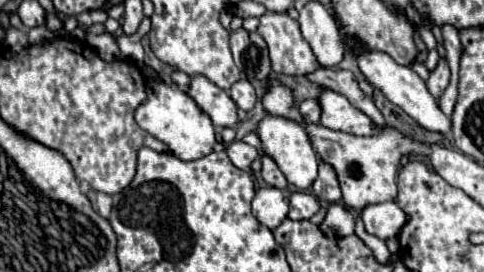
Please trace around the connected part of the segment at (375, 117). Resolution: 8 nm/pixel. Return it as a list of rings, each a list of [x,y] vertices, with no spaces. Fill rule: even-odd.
[[[317,69],[315,73],[307,75],[309,81],[317,83],[317,85],[325,85],[337,93],[341,93],[343,97],[347,97],[351,101],[353,107],[357,107],[359,111],[363,111],[373,123],[375,127],[383,129],[387,127],[387,121],[383,119],[381,111],[375,107],[373,99],[369,99],[357,85],[357,79],[351,71],[343,71],[343,69]]]

